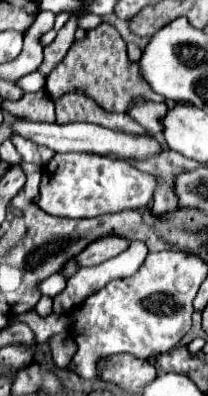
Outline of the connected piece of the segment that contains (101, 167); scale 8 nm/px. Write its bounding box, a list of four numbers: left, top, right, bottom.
[39,155,155,217]

